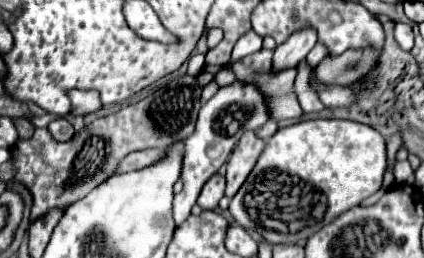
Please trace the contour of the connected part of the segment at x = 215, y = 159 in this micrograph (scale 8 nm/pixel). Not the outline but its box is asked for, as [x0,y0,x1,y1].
[174,81,268,225]

